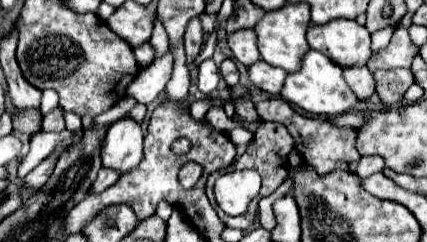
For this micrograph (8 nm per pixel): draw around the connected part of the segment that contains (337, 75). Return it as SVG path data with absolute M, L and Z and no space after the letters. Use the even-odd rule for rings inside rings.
M309 51L307 57L303 59L303 69L299 73L291 73L287 77L283 91L281 91L281 97L287 103L293 103L307 113L327 115L327 117L343 115L359 103L357 95L349 89L349 85L343 79L343 67L335 65L329 57L325 57L319 51Z

